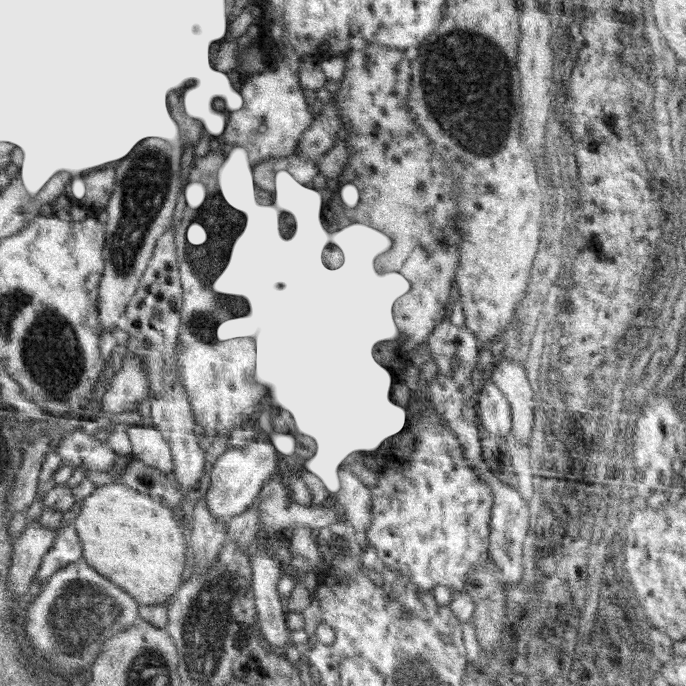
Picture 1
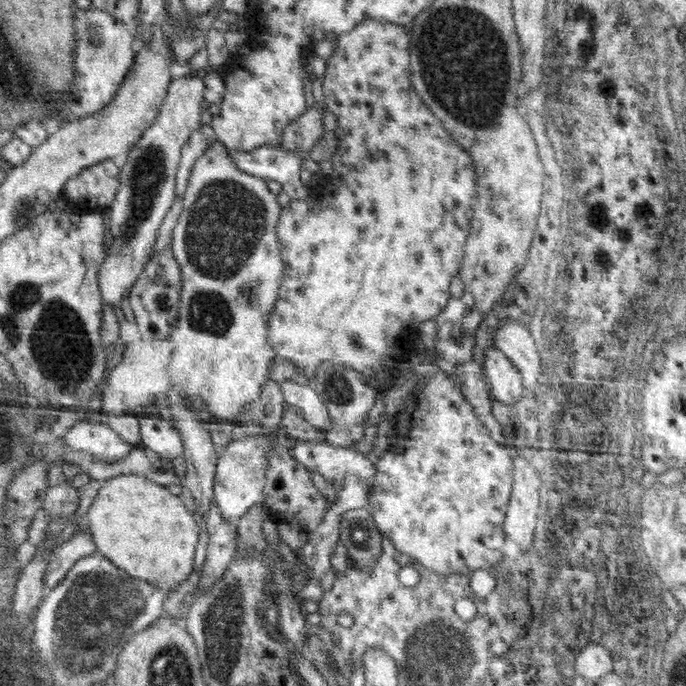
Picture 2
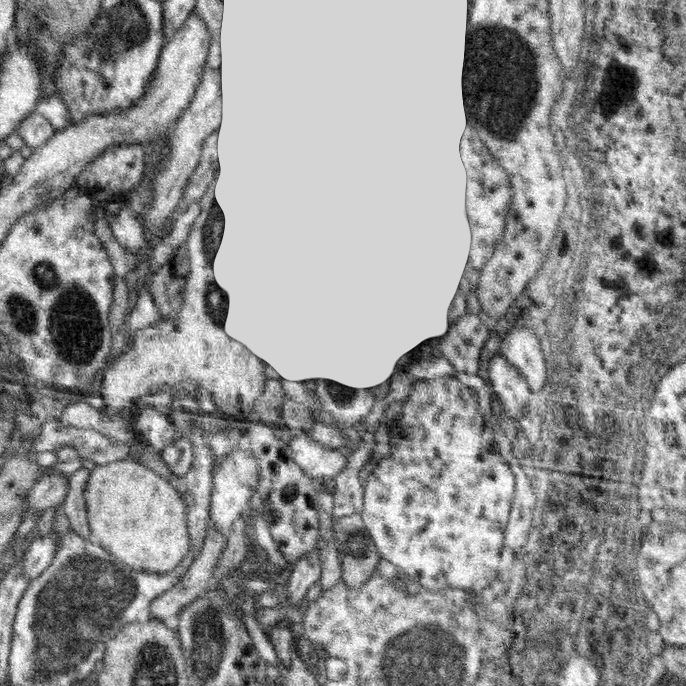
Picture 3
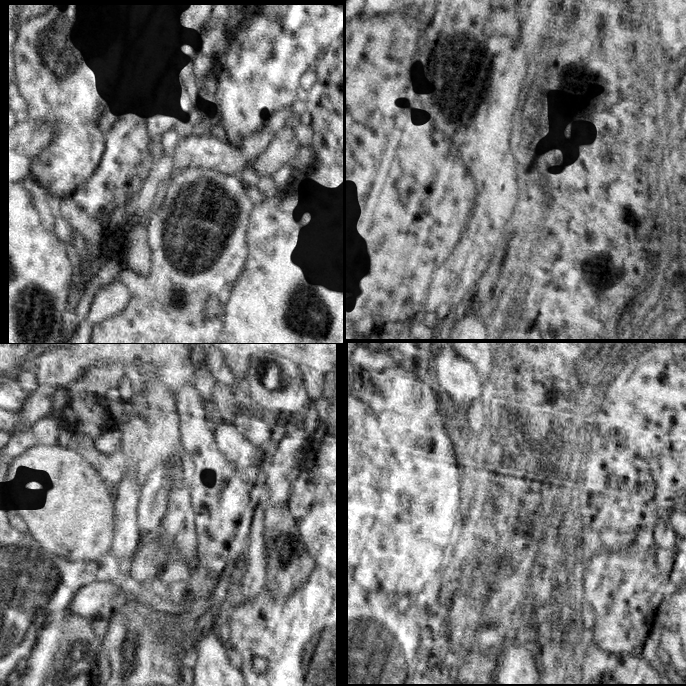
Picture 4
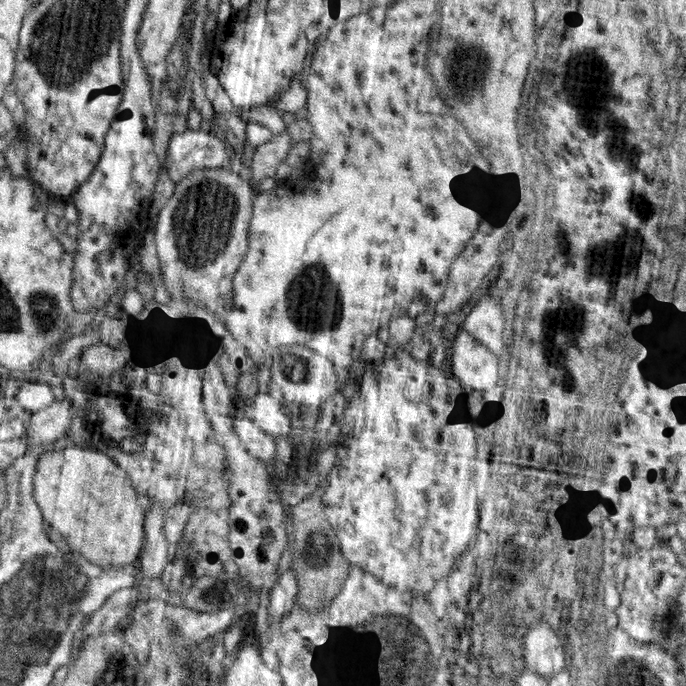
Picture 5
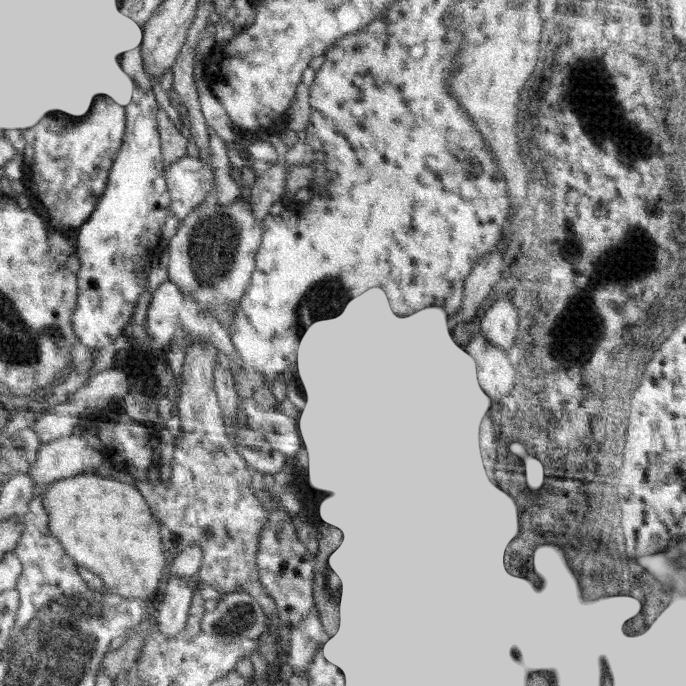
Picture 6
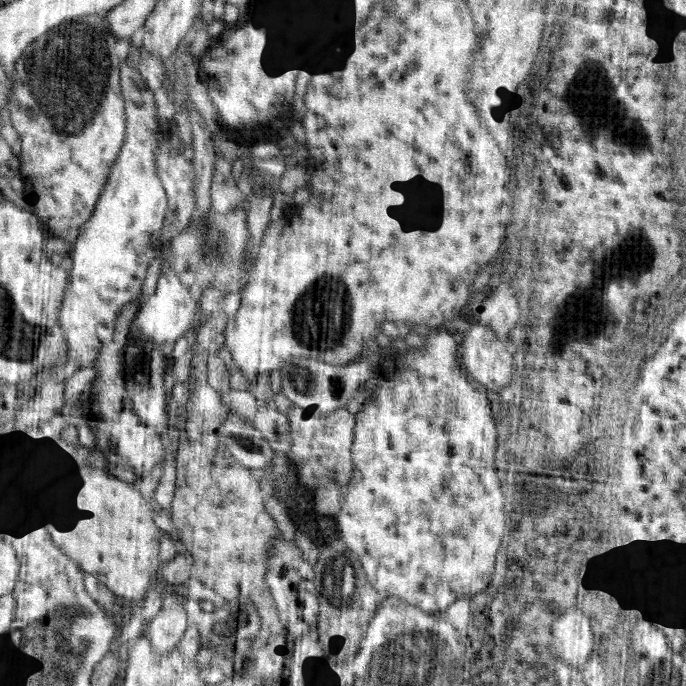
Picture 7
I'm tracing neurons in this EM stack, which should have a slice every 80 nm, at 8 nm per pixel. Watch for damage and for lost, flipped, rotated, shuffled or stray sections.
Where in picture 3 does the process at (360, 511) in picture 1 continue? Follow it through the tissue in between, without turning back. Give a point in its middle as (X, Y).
(320, 464)

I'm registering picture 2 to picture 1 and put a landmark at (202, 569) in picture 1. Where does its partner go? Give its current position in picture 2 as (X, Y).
(219, 557)

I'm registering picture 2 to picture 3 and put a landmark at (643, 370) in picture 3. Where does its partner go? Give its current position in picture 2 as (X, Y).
(633, 341)

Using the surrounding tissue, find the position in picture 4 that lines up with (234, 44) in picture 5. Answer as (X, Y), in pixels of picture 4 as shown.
(234, 50)

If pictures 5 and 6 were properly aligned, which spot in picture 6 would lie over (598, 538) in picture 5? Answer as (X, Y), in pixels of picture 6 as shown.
(622, 544)

